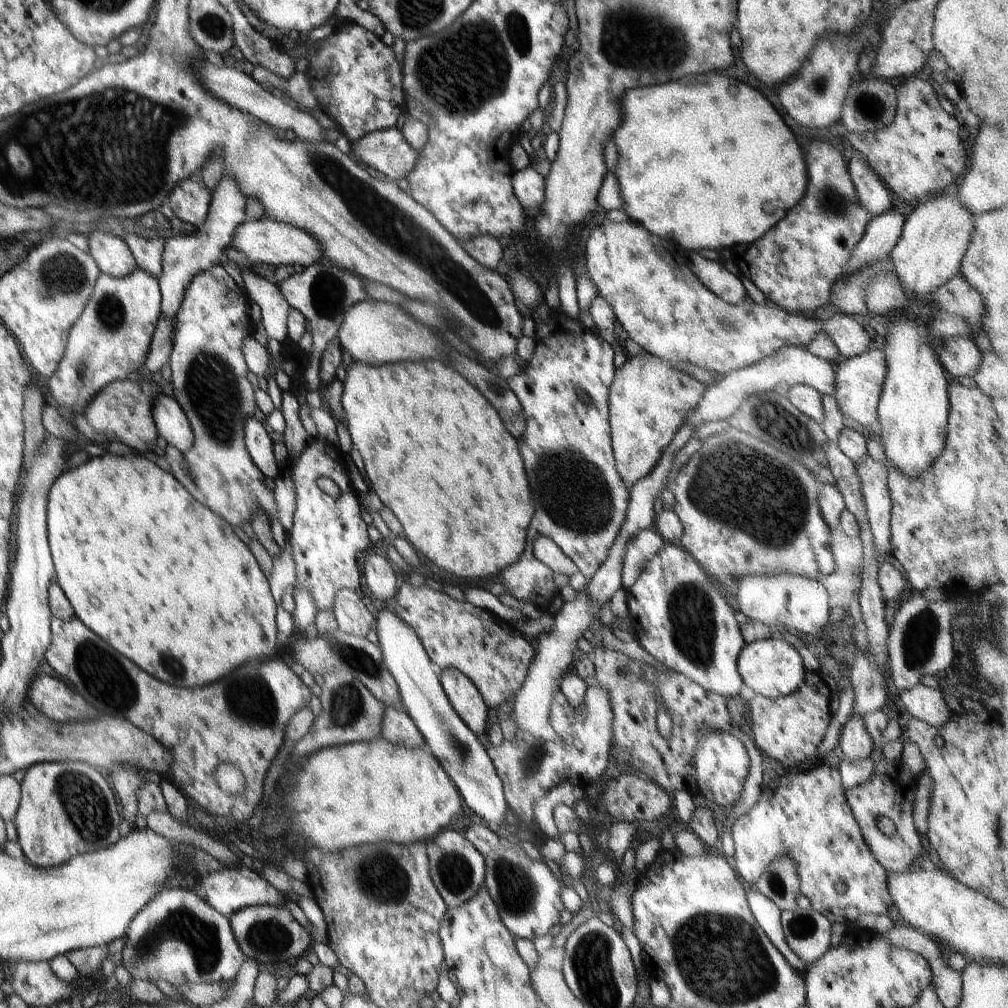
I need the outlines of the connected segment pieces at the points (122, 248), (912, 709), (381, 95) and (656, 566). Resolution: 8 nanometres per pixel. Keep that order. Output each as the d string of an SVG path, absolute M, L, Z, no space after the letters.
M91 231L87 237L88 254L96 261L101 273L124 278L137 269L131 250L120 237L102 231Z
M918 683L911 689L899 693L906 710L914 718L927 722L929 725L942 726L951 719L954 713L946 705L943 694L938 688Z
M350 22L339 24L334 32L322 41L318 53L310 58L310 71L306 73L314 95L319 101L318 107L336 122L338 129L350 142L359 140L374 131L394 127L398 122L398 116L405 112L407 101L403 89L401 66L392 47L384 44L379 34Z
M666 542L656 552L642 569L632 588L627 590L627 605L629 618L633 620L632 633L650 657L654 657L671 671L697 682L705 691L726 698L738 696L745 684L737 669L737 658L747 642L741 626L734 618L735 610L726 601L726 596L684 547Z

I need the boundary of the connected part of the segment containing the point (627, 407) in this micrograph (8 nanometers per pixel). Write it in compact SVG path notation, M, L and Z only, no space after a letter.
M650 353L644 357L630 356L626 364L615 369L615 377L609 392L611 443L616 470L628 490L652 472L665 448L684 424L687 414L702 400L705 388L704 383L678 371L677 368L673 368L672 363Z

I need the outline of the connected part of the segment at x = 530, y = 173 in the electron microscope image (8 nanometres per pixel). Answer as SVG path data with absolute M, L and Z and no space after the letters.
M528 166L514 171L512 175L514 194L524 210L530 210L530 217L536 216L545 195L545 178Z

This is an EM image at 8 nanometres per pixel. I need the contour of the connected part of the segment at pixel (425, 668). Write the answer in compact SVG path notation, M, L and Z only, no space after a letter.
M388 609L378 613L374 629L387 671L397 682L404 710L424 737L428 750L448 773L466 804L481 819L490 823L488 827L497 830L498 822L505 820L507 809L503 782L478 735L464 724L448 700L439 676L432 669L434 663L429 659L418 635Z

